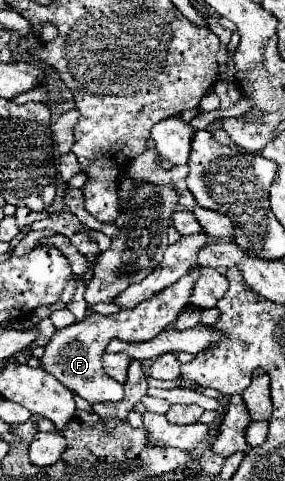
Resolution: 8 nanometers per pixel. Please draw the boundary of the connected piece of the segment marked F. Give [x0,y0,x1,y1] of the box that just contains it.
[41,266,201,404]

